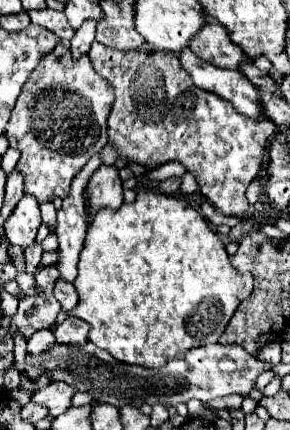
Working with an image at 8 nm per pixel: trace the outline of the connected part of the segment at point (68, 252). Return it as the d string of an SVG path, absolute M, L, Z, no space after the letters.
M97 154L77 174L77 178L71 184L69 198L63 200L63 208L57 212L57 226L55 226L57 240L59 240L57 268L61 272L61 278L67 282L75 280L79 252L83 250L83 240L85 240L85 232L87 232L83 190L85 190L87 180L91 178L93 170L97 170L99 166L101 166L101 156Z

